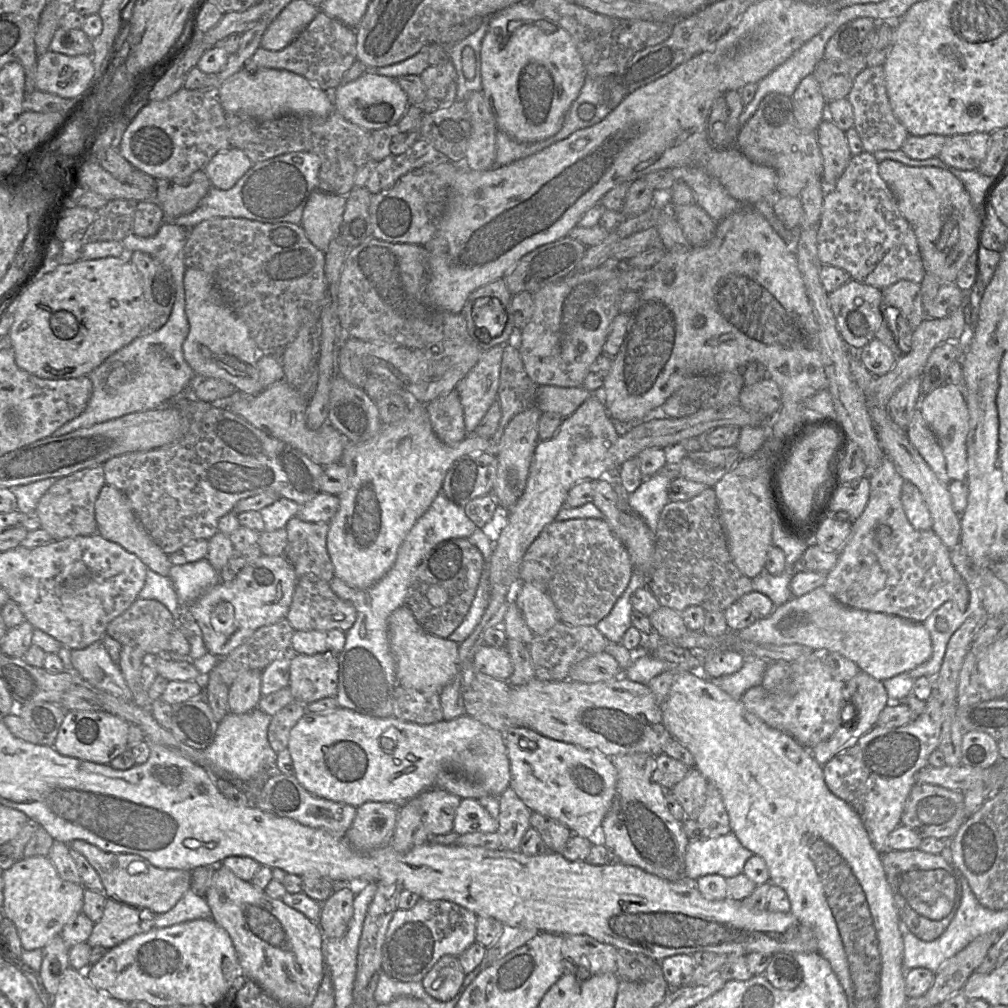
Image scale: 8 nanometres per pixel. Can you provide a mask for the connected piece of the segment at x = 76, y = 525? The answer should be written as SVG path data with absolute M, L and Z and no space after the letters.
M103 465L85 468L56 479L40 498L35 510L41 528L51 535L53 541L97 533L95 502L105 484Z

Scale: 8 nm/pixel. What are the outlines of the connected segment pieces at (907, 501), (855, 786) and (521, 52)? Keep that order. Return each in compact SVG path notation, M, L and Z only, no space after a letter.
M904 481L901 489L901 501L910 524L916 530L932 528L932 518L926 502L916 485Z
M934 687L923 713L916 720L896 728L876 725L823 765L827 787L858 813L873 847L880 854L888 850L887 838L901 824L904 806L916 784L917 773L928 766L930 754L938 749L941 727L941 697Z
M531 1L515 3L490 16L480 55L482 92L490 104L498 130L524 143L541 141L559 132L586 78L582 58L565 29L534 10Z

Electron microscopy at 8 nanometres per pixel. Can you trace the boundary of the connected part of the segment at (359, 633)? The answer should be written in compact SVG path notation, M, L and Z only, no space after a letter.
M440 492L407 534L392 568L378 582L367 589L357 589L336 576L329 581L333 592L341 599L351 602L357 610L354 625L345 633L344 649L337 656L339 671L336 700L339 707L372 717L393 716L393 692L398 682L395 659L389 643L388 619L396 609L406 605L411 576L427 553L445 540L468 539L477 528L463 507Z

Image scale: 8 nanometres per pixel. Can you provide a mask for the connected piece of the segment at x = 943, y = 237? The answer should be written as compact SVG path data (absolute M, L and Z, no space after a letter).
M891 159L879 162L878 172L893 192L899 211L916 236L925 272L935 276L940 284L955 282L958 272L975 252L978 227L978 211L973 207L962 182L946 169L913 167Z

